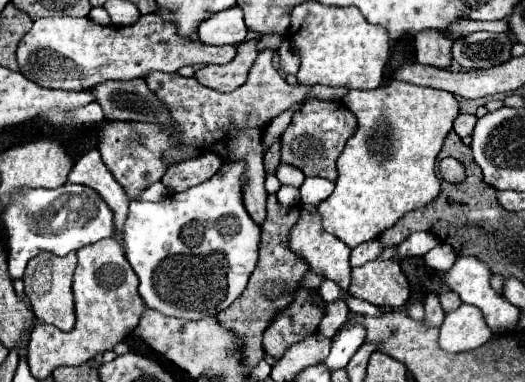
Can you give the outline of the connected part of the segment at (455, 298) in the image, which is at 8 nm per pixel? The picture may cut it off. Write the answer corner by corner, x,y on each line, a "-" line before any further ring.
446,292
446,294
442,294
440,296
440,302
442,302
442,308
446,310
446,312
450,312
450,310
456,310
460,304
462,304
462,300
460,300
460,296
456,294
456,292

